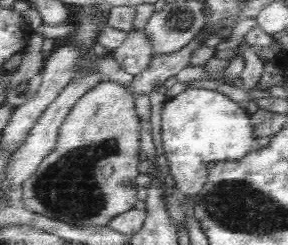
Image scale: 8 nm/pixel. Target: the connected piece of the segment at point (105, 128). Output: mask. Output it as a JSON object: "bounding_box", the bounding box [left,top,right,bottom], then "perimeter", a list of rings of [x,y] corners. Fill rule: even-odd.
{"bounding_box":[21,31,204,227],"perimeter":[[[200,31],[184,48],[176,52],[156,55],[147,69],[139,75],[133,76],[129,85],[121,85],[114,81],[101,81],[85,95],[82,95],[70,109],[65,121],[60,125],[55,147],[51,153],[41,161],[35,173],[27,181],[21,183],[22,203],[32,213],[45,215],[51,219],[58,219],[70,225],[89,225],[90,227],[107,227],[113,217],[127,213],[137,203],[137,175],[139,160],[139,139],[141,127],[140,117],[136,112],[134,97],[149,95],[151,91],[163,85],[166,79],[173,77],[190,64],[191,55],[204,43]]]}

